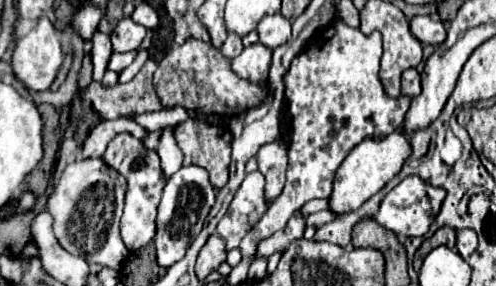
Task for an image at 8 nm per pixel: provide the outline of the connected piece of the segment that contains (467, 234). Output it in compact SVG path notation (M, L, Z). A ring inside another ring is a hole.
M462 229L462 231L458 231L456 249L458 249L458 253L460 253L464 259L468 259L468 257L476 251L476 247L478 247L476 231L472 231L472 229Z

